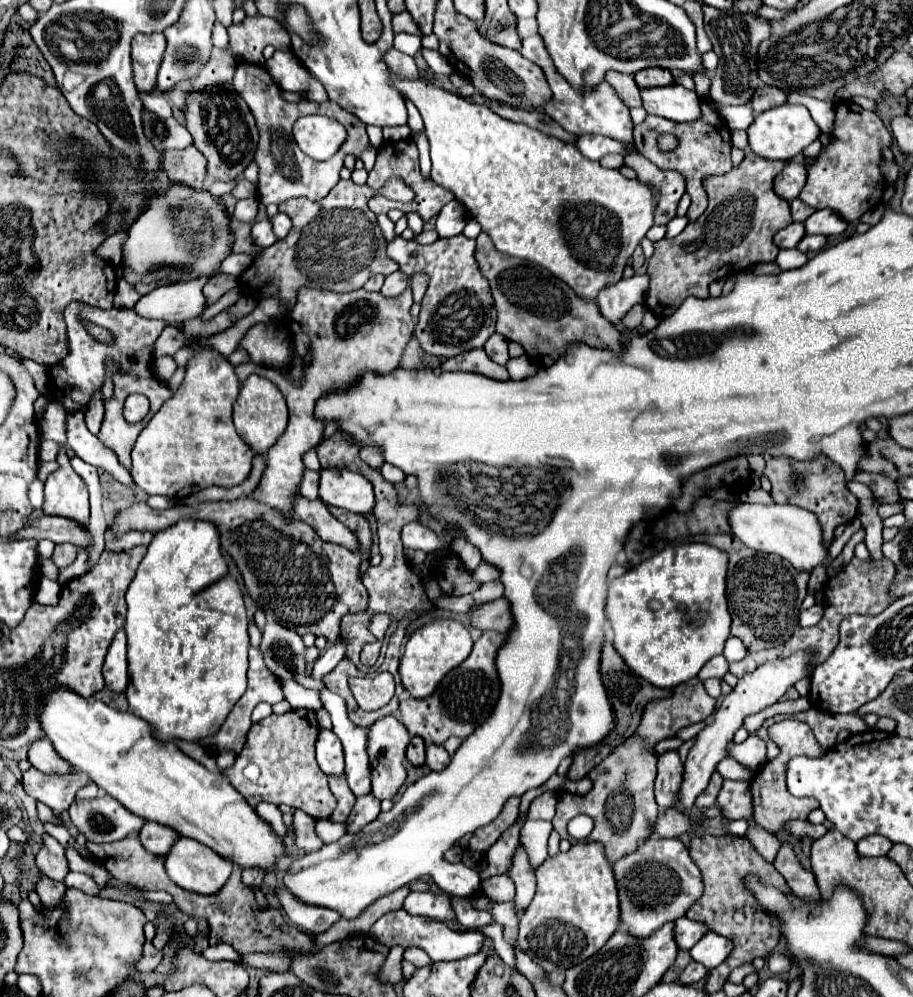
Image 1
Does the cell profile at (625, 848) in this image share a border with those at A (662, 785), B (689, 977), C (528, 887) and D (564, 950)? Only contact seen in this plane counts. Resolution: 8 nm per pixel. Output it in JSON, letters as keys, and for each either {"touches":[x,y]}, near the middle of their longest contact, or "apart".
{"A":{"touches":[653,784]},"B":"apart","C":"apart","D":{"touches":[603,847]}}

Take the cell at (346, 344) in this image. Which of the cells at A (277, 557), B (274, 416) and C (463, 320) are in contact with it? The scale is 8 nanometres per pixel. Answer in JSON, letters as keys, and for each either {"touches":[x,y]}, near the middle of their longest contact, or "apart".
{"A":{"touches":[275,511]},"B":{"touches":[285,403]},"C":{"touches":[414,327]}}

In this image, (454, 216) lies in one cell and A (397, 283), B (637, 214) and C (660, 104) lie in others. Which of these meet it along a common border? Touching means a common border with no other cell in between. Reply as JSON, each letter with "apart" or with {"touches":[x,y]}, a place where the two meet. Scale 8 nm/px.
{"A":"apart","B":{"touches":[464,207]},"C":"apart"}

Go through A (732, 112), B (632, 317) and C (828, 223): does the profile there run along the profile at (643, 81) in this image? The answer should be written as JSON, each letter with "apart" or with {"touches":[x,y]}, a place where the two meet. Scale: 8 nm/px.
{"A":"apart","B":"apart","C":"apart"}

